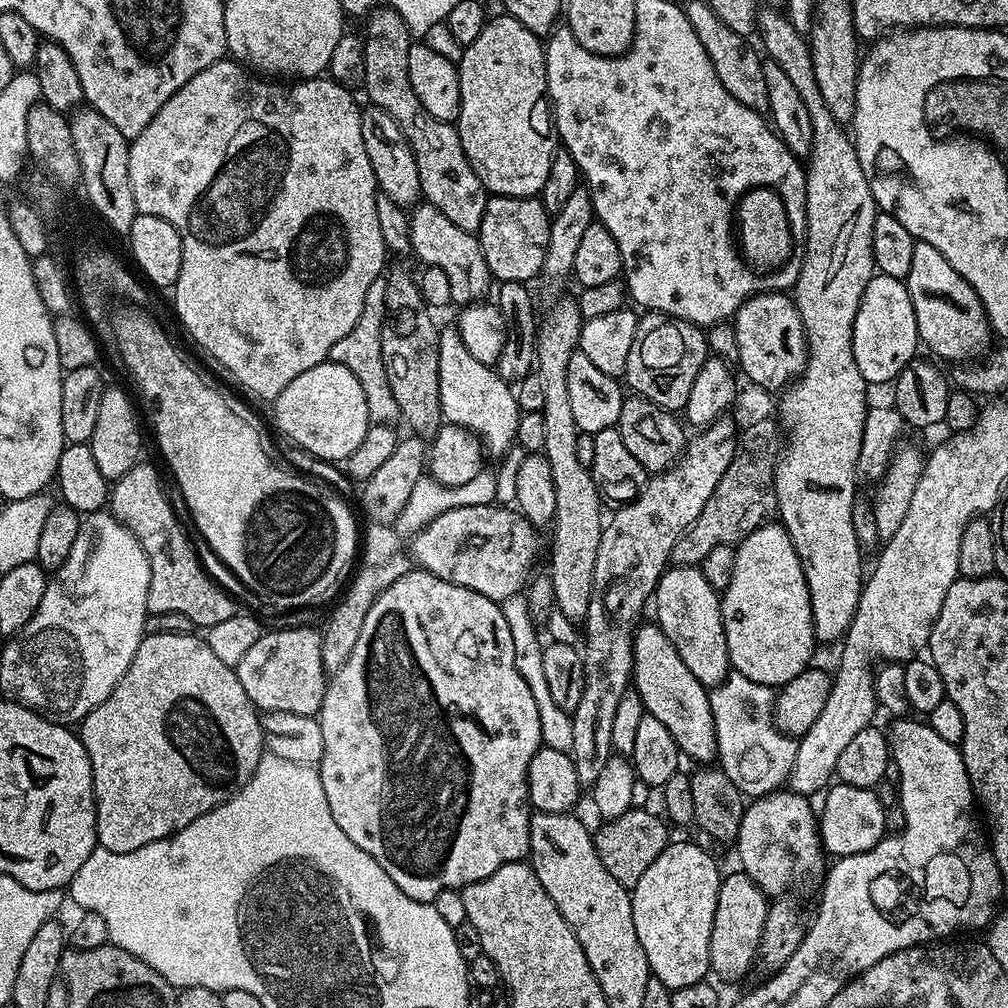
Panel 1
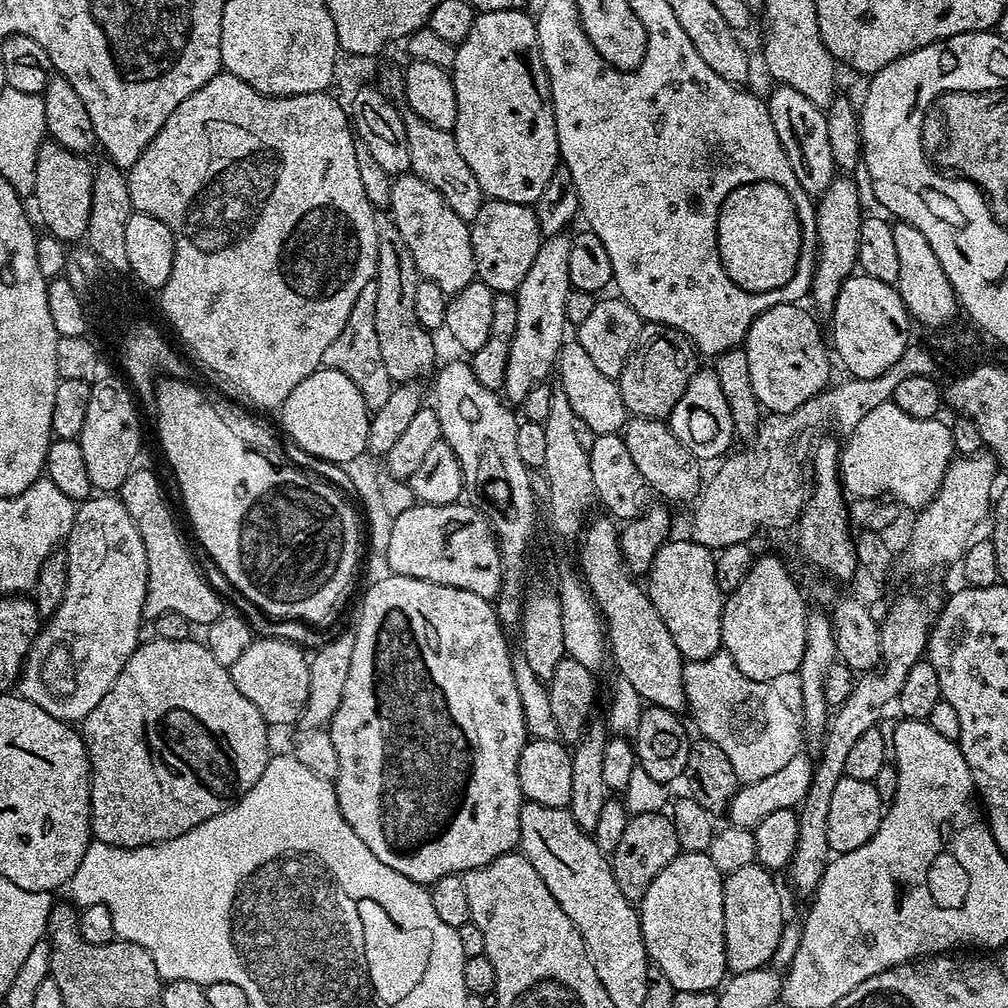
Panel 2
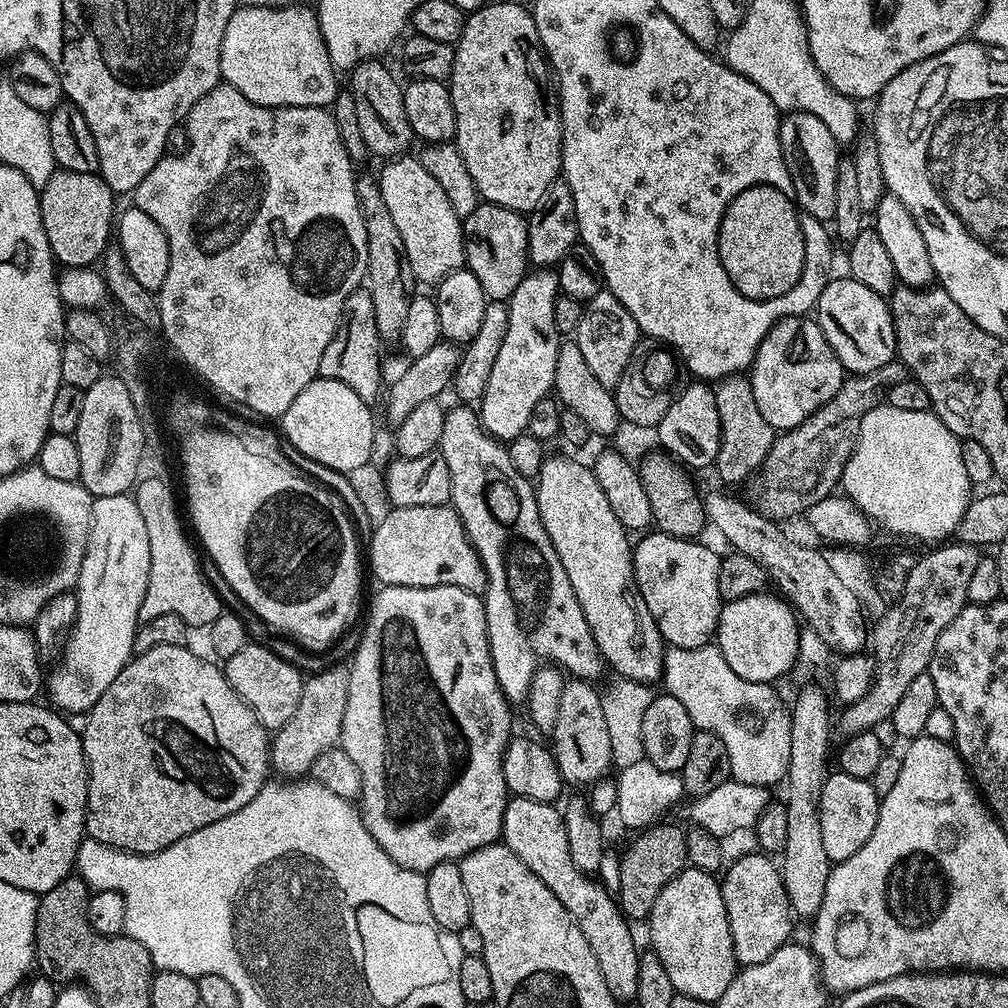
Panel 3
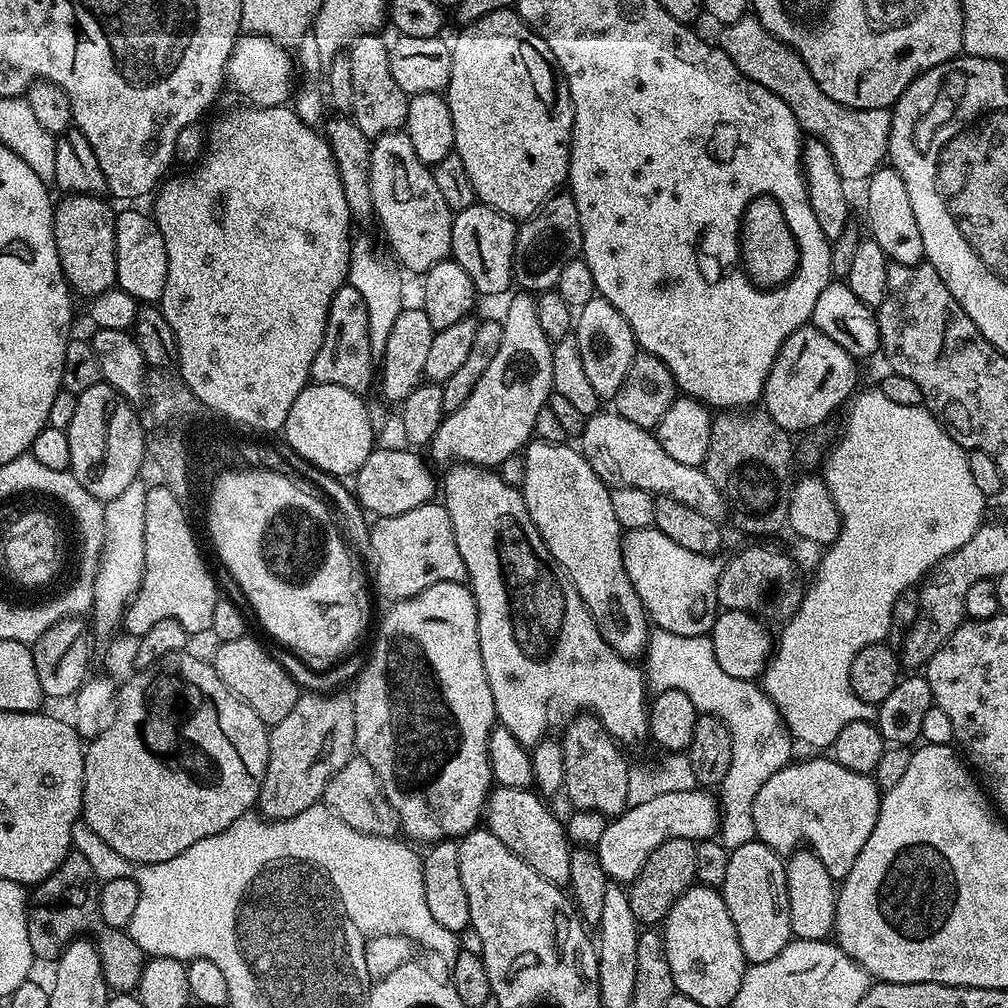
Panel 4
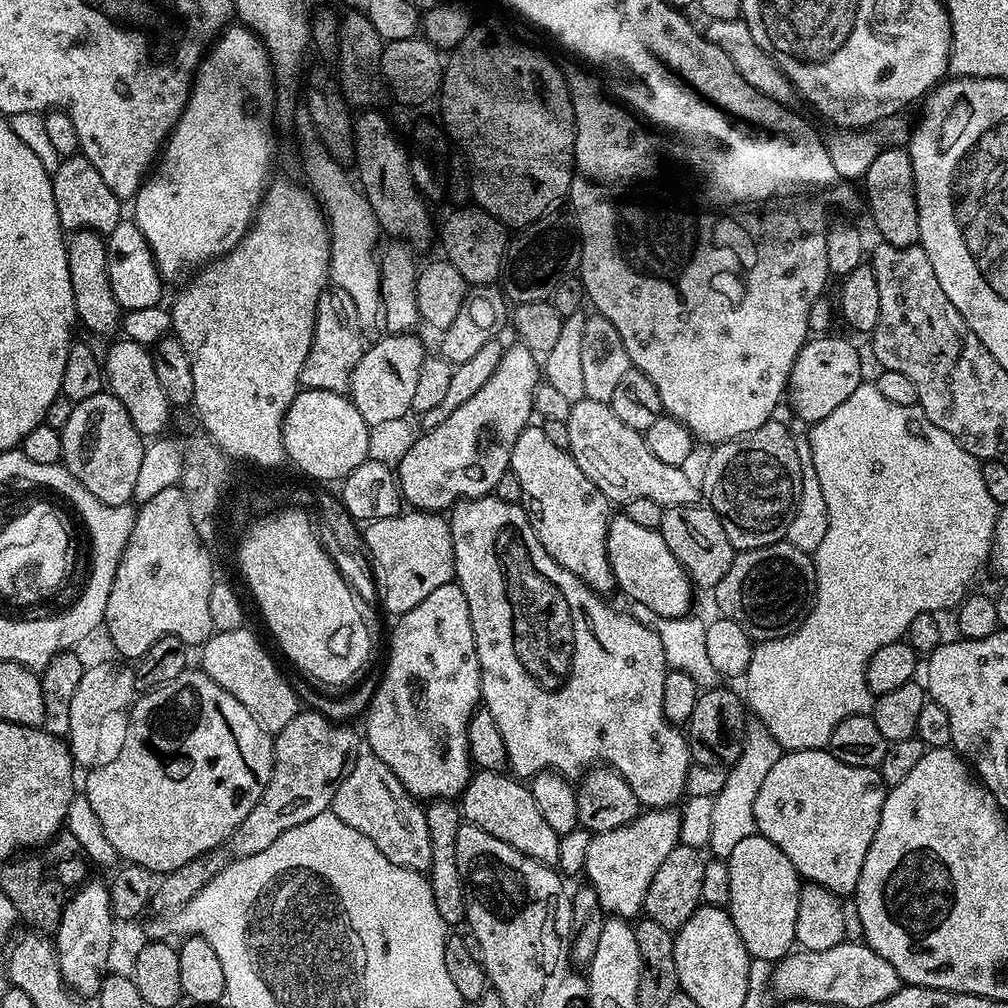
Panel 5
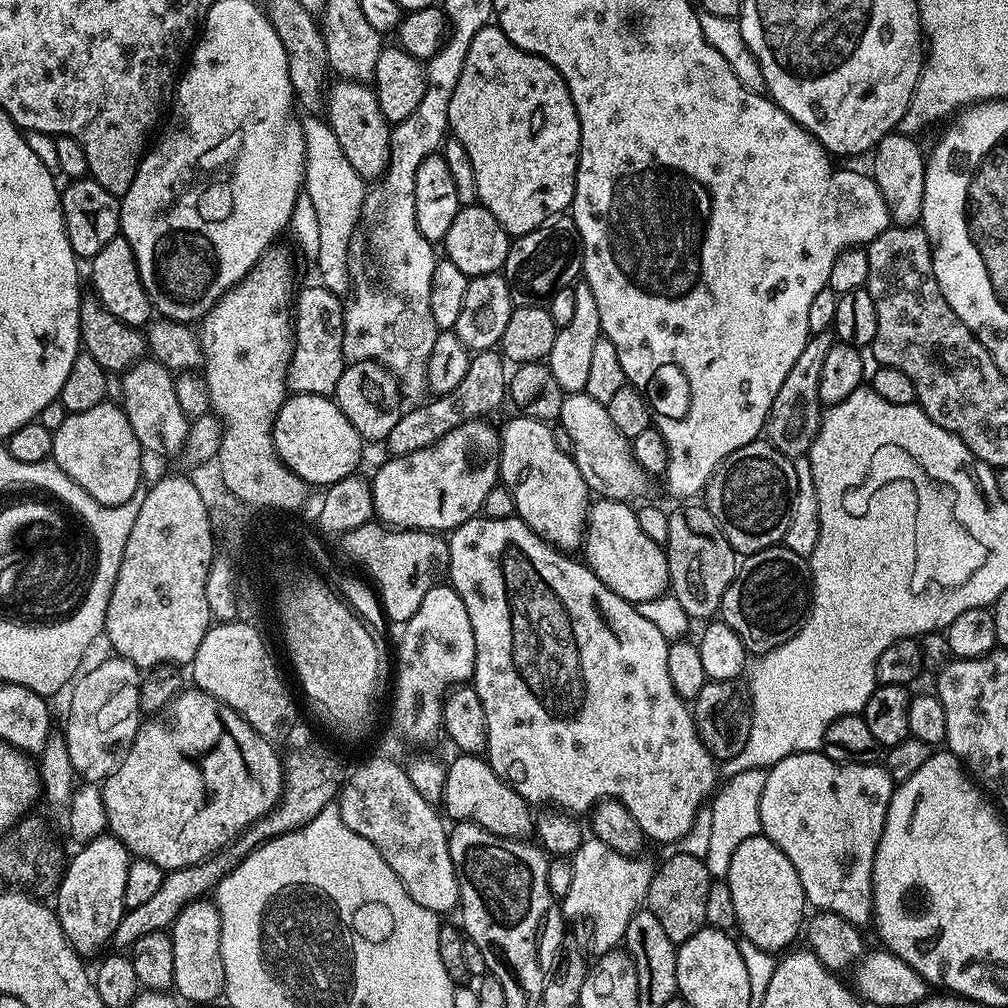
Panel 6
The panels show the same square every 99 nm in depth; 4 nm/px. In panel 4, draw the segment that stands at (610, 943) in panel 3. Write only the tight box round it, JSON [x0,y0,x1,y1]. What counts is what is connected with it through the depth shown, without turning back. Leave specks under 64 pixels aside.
[486,787,572,886]

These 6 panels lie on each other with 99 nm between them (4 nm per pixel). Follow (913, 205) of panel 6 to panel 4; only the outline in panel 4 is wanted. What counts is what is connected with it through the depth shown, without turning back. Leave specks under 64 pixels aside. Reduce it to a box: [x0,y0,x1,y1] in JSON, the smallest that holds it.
[864,166,924,264]

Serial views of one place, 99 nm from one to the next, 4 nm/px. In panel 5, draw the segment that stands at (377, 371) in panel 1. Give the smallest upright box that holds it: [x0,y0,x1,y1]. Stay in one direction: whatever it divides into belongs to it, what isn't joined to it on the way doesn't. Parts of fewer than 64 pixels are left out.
[301,286,366,393]

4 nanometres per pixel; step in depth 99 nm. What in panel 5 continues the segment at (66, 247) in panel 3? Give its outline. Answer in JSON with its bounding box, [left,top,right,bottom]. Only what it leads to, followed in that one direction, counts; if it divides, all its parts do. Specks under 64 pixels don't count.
[67,232,122,336]

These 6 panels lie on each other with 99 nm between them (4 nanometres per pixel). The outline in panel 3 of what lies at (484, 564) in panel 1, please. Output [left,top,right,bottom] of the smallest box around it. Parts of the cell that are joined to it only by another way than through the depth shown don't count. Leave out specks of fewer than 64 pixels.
[366,504,488,597]

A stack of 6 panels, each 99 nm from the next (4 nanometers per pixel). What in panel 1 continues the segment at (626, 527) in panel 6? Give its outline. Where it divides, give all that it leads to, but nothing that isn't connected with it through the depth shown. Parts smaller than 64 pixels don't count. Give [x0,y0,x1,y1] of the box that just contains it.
[654,564,730,686]

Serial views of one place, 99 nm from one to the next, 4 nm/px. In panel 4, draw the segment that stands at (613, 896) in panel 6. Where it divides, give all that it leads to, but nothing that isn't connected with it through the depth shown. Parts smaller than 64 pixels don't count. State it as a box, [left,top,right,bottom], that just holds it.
[594,790,720,882]

